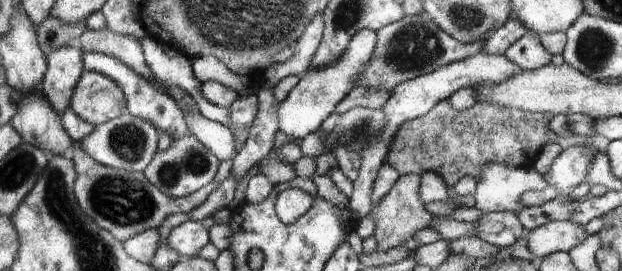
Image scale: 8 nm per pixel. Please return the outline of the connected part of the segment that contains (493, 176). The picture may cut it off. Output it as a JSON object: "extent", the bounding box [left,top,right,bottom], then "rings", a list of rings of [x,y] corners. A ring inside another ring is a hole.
{"extent":[473,163,546,215],"rings":[[[503,163],[483,165],[475,184],[473,209],[484,214],[507,211],[516,215],[523,208],[519,203],[523,191],[546,187],[542,174],[533,167],[507,167]]]}

